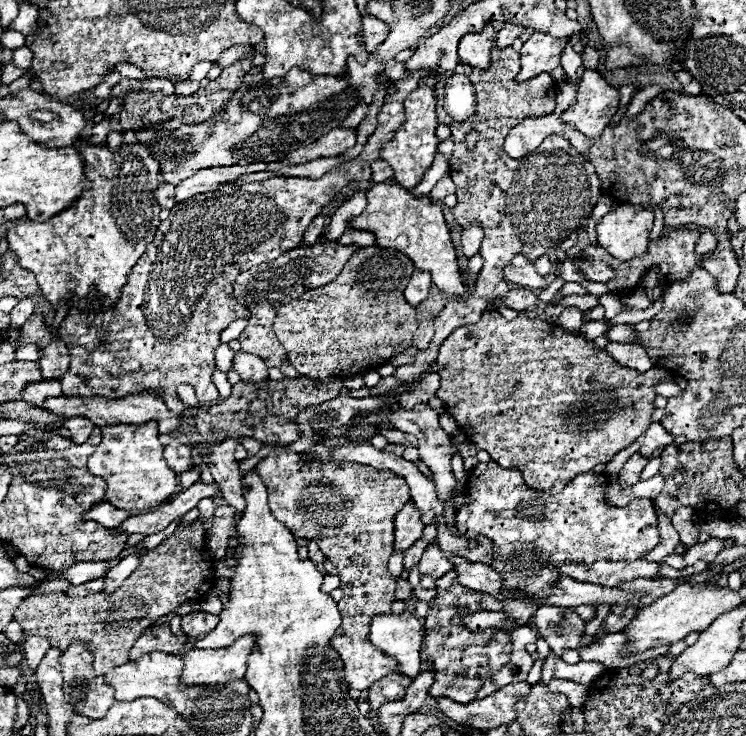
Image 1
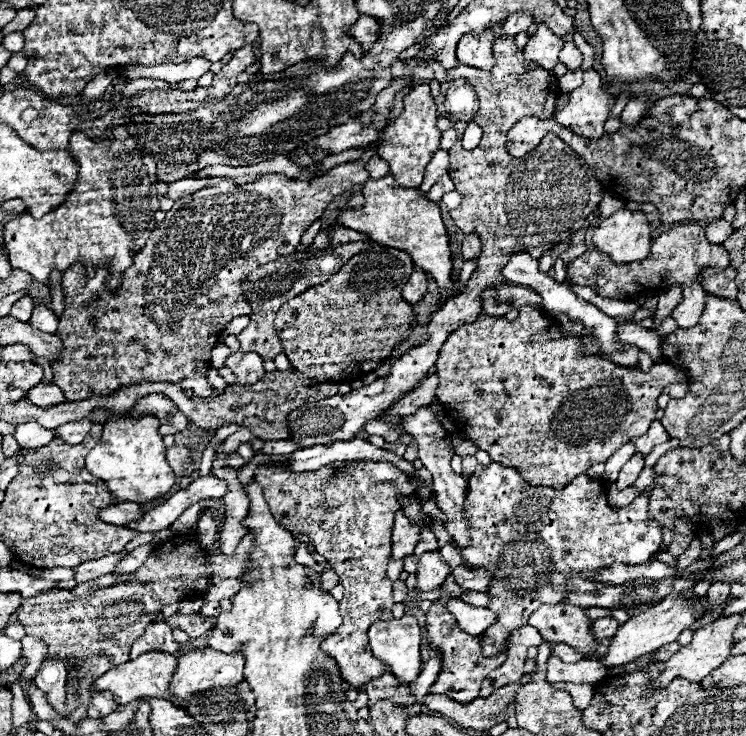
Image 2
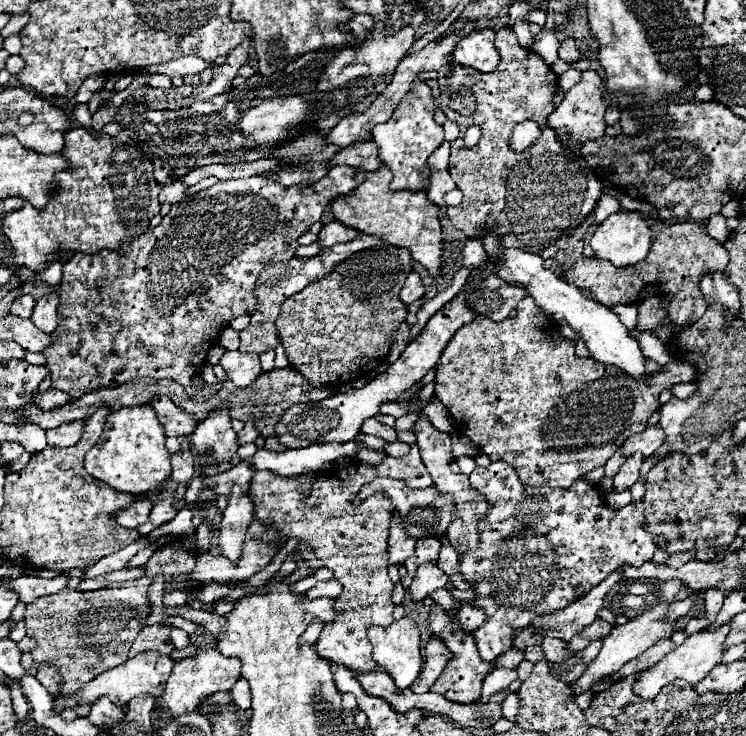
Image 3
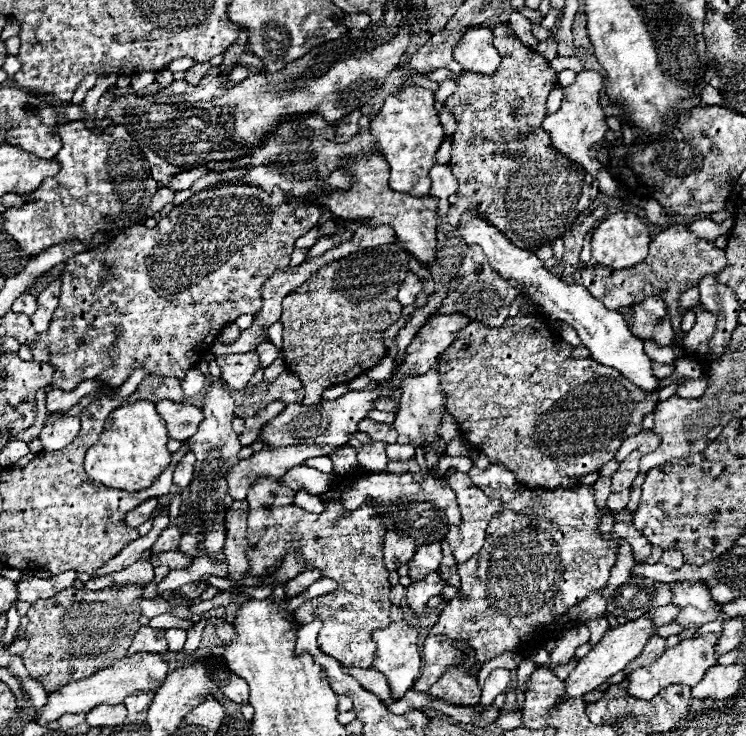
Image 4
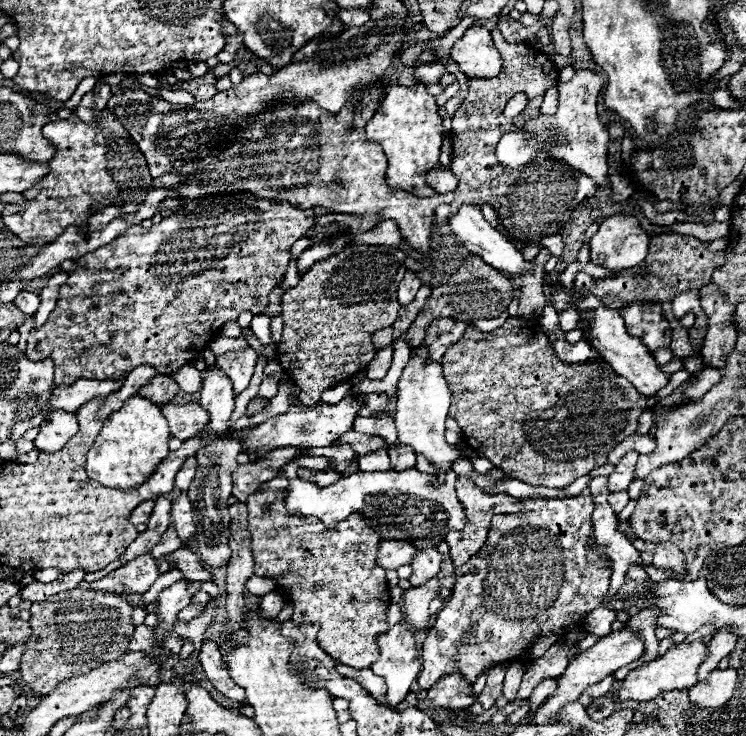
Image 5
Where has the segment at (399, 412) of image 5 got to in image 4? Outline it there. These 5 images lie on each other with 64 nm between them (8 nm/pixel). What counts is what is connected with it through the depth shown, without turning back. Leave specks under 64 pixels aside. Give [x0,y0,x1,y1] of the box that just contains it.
[394,370,444,446]

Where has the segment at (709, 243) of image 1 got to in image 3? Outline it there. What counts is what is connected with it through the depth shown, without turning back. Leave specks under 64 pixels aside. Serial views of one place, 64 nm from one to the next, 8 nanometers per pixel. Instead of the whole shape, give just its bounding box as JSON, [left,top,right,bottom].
[706,214,730,244]

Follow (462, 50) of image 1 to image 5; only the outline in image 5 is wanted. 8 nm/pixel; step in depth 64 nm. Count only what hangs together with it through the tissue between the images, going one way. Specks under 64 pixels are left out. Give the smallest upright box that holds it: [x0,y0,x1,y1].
[450,26,502,78]

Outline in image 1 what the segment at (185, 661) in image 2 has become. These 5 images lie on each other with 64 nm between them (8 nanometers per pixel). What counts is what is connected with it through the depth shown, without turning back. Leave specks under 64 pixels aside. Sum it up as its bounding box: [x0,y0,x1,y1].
[182,634,254,686]

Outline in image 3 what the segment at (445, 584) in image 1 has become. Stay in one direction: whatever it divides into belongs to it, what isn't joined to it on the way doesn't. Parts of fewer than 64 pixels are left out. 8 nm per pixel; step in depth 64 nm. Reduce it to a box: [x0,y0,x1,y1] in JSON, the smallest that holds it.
[428,606,494,704]

